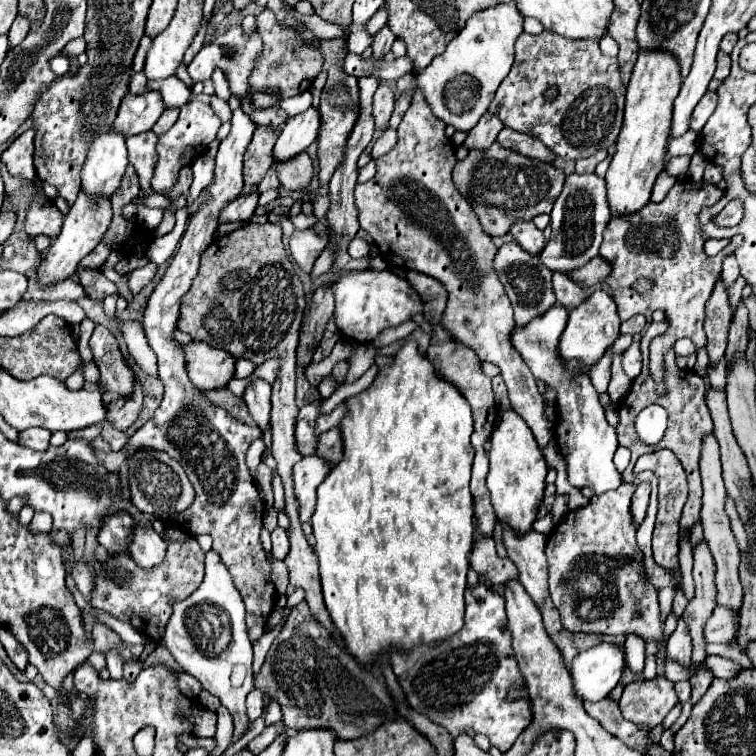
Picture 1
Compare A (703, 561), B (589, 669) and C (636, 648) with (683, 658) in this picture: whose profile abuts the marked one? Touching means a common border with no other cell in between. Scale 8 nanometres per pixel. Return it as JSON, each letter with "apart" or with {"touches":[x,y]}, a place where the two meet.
{"A":{"touches":[688,630]},"B":"apart","C":"apart"}

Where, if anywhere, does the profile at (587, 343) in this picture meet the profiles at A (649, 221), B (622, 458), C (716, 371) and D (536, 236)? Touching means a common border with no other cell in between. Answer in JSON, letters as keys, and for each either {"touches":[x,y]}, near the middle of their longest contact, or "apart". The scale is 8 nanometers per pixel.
{"A":{"touches":[616,307]},"B":"apart","C":"apart","D":"apart"}

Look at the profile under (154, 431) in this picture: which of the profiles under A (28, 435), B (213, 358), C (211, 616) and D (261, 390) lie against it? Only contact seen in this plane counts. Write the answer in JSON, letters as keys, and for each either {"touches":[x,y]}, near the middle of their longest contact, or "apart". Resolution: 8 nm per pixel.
{"A":"apart","B":{"touches":[187,372]},"C":{"touches":[237,591]},"D":{"touches":[259,428]}}

